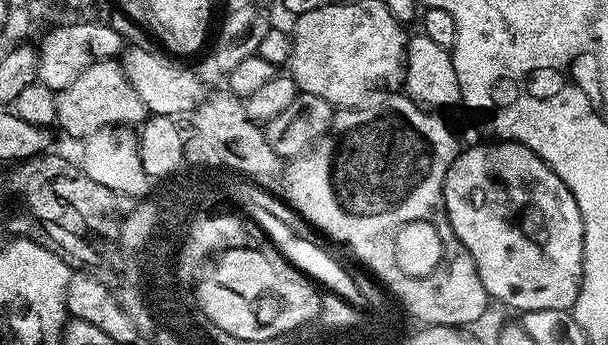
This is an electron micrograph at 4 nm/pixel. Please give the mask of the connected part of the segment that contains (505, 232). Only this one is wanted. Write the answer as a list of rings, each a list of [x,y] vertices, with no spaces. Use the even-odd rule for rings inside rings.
[[[492,142],[486,148],[484,146],[469,146],[458,151],[451,170],[447,172],[445,179],[445,213],[455,230],[462,246],[469,251],[475,266],[479,270],[479,278],[487,290],[487,294],[494,301],[506,304],[509,308],[517,308],[518,313],[531,310],[569,310],[572,309],[575,298],[581,289],[581,275],[583,274],[583,238],[585,227],[579,210],[579,202],[575,194],[571,194],[569,187],[565,185],[563,178],[549,168],[549,164],[543,158],[532,152],[527,146],[516,142]]]

